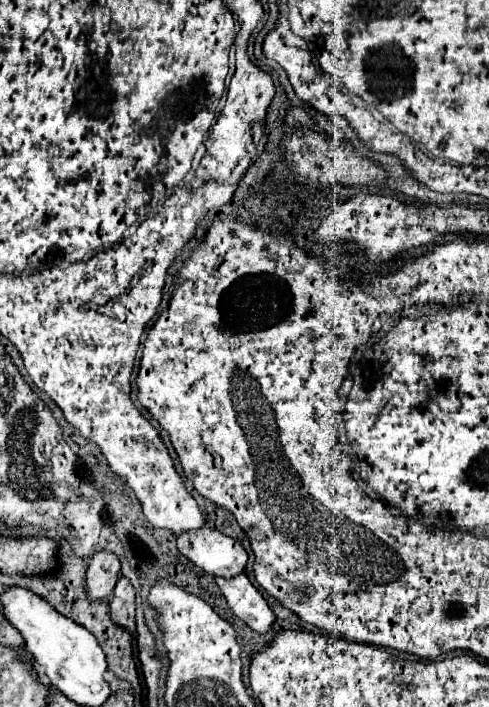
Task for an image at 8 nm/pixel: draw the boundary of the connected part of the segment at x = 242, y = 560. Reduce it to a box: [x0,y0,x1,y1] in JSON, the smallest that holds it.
[176,528,248,578]

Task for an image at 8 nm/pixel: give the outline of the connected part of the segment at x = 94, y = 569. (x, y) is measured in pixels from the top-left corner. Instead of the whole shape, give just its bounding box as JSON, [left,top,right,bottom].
[86,552,120,600]

